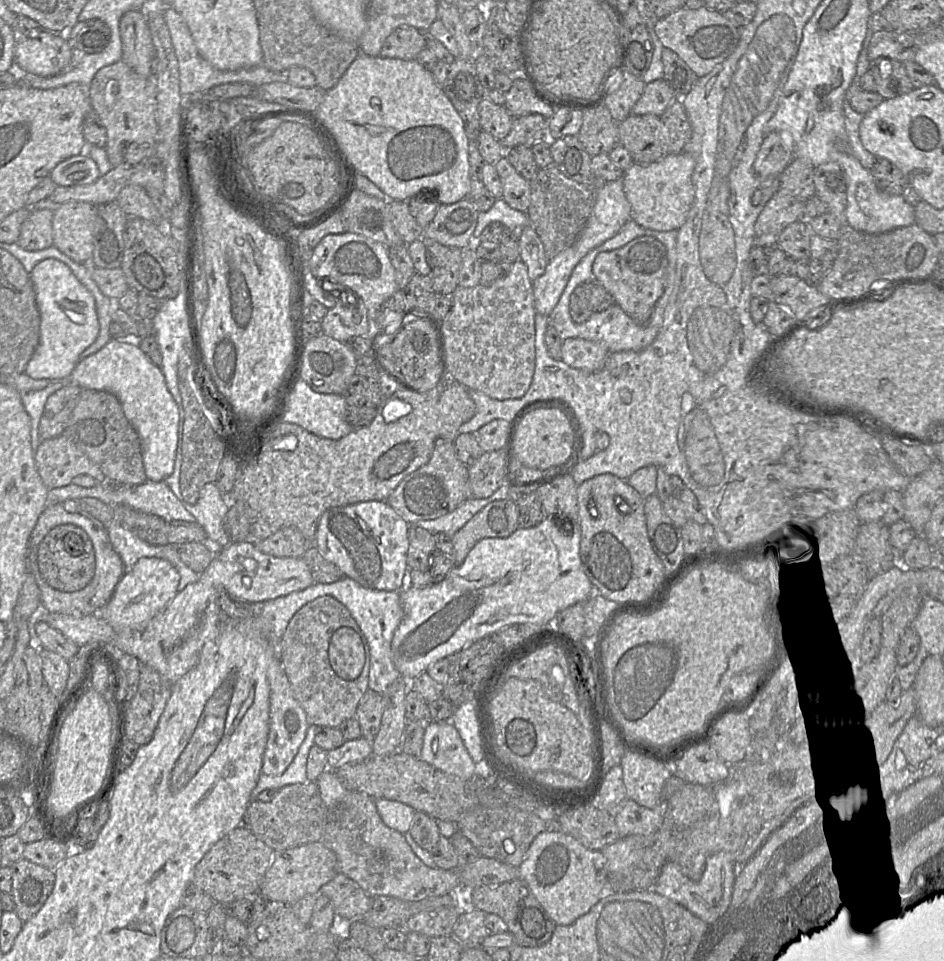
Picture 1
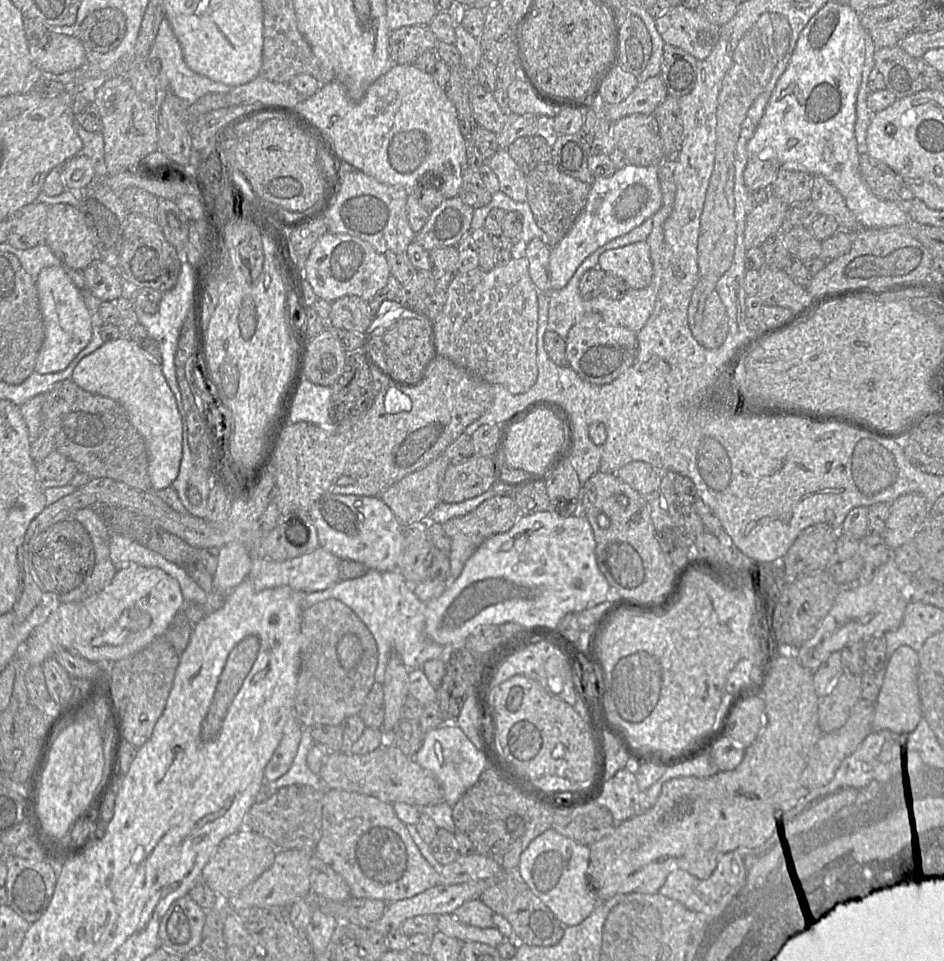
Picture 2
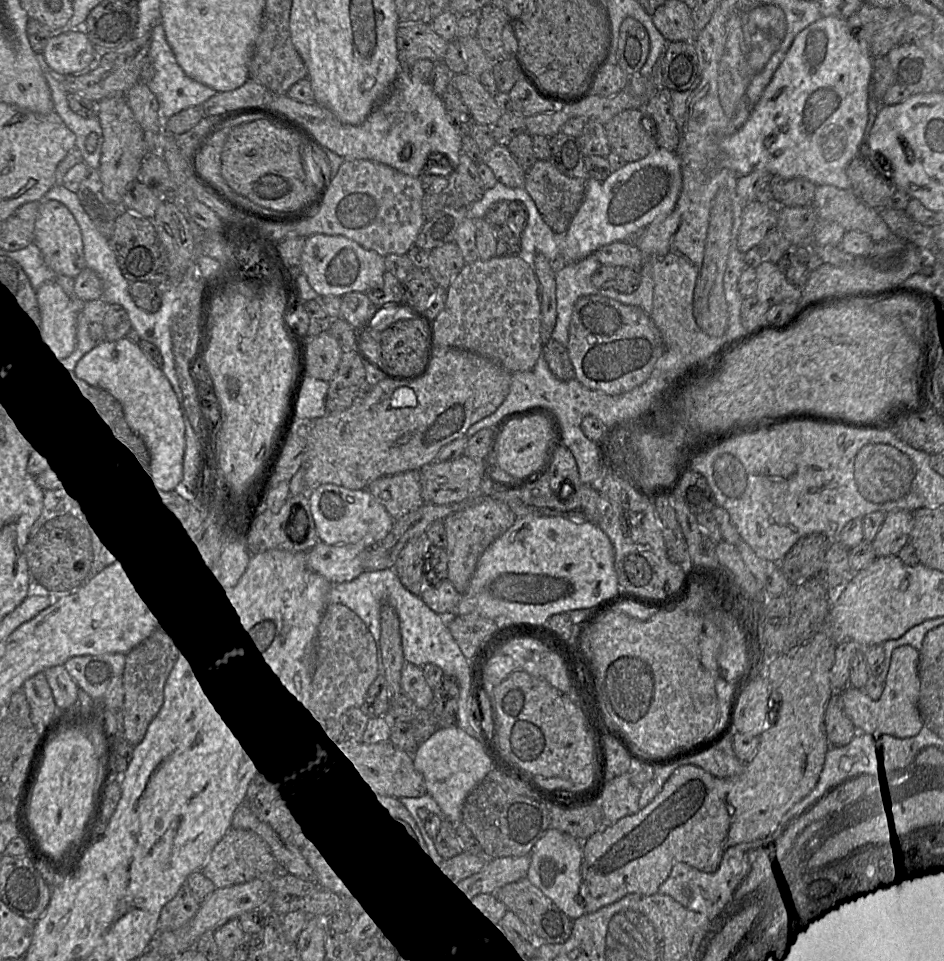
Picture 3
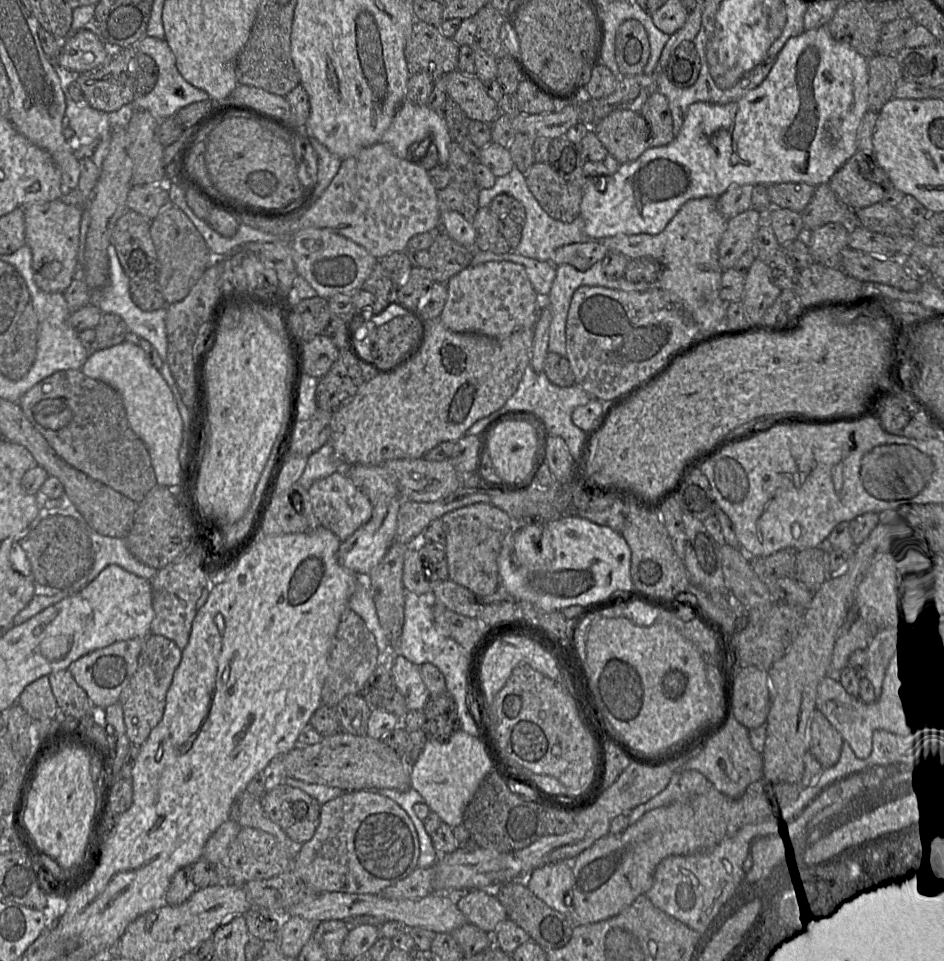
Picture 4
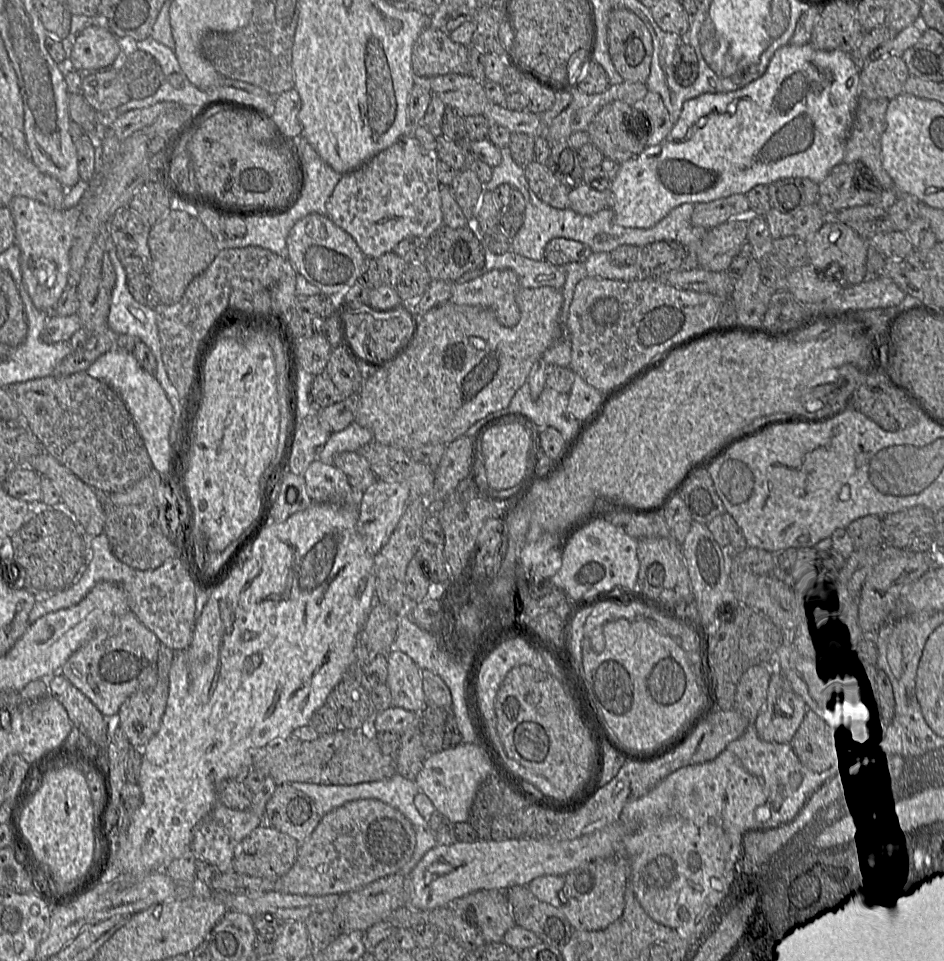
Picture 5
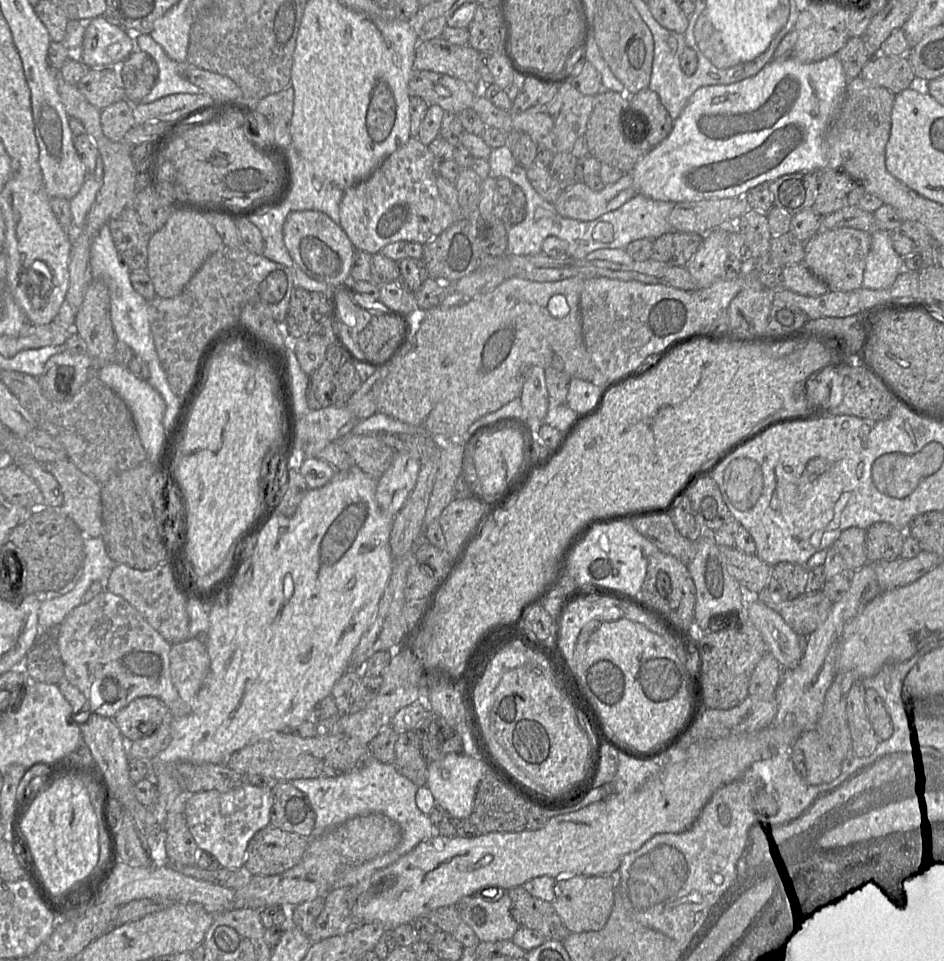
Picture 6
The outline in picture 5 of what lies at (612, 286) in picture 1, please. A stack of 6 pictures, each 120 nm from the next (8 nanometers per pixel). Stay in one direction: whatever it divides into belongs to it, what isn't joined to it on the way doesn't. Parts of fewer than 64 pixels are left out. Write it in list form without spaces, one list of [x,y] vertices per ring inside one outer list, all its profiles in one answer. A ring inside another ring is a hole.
[[[565,238],[550,240],[544,252],[544,260],[554,266],[564,266],[567,263],[582,263],[592,254],[587,245]]]

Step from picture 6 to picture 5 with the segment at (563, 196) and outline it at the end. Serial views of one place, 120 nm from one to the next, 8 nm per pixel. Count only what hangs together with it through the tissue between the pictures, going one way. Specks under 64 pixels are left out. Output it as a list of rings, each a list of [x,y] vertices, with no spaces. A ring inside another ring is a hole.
[[[582,183],[568,194],[569,208],[581,215],[591,215],[611,208],[613,196],[609,189],[597,191]]]

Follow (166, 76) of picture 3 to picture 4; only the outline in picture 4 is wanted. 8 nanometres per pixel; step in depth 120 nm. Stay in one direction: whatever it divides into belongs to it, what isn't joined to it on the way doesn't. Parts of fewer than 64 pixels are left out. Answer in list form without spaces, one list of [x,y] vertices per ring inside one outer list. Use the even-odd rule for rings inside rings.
[[[145,36],[137,43],[137,50],[150,56],[155,61],[158,67],[158,79],[156,85],[148,94],[145,96],[134,95],[134,100],[126,106],[124,111],[146,110],[156,120],[162,121],[174,117],[180,109],[186,106],[210,99],[205,91],[189,84],[179,73],[176,67],[176,58],[166,40]]]

